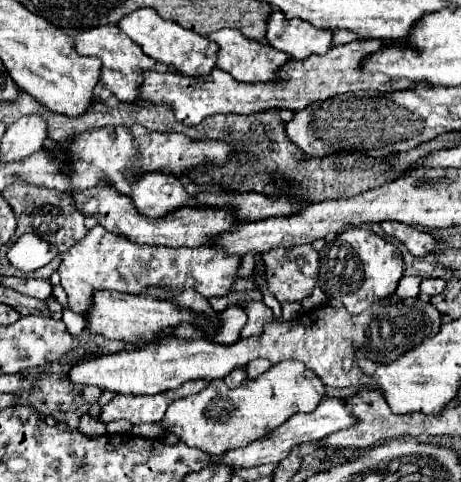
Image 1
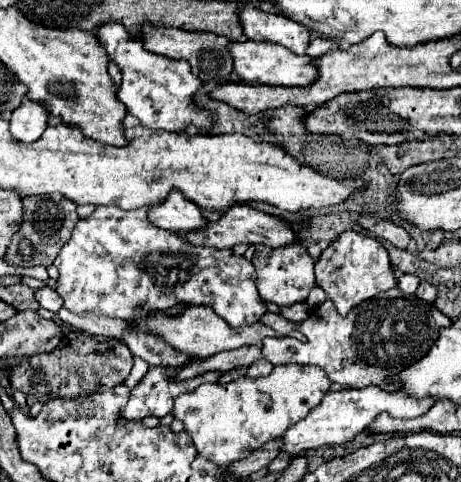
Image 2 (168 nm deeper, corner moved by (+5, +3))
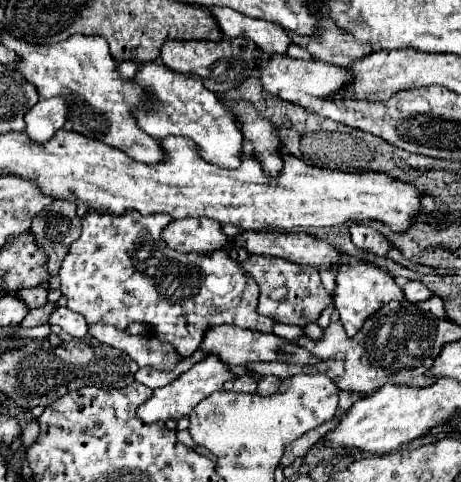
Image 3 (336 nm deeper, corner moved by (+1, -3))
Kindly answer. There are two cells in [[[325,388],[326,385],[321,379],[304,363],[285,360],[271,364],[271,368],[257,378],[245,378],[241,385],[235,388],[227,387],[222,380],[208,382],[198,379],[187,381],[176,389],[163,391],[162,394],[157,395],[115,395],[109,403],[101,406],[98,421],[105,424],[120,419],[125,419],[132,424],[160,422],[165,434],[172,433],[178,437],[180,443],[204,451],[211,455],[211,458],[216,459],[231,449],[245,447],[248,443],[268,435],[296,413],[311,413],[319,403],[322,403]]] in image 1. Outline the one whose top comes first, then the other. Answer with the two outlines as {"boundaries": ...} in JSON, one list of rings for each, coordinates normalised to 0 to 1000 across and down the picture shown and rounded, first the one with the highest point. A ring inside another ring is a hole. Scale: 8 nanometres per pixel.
{"boundaries":[[[[618,747],[607,753],[588,755],[588,763],[557,784],[531,784],[523,799],[499,805],[482,788],[451,793],[449,803],[410,820],[399,828],[382,828],[362,844],[358,863],[347,873],[358,900],[373,898],[386,907],[390,919],[401,919],[443,936],[469,952],[473,946],[512,932],[531,927],[573,902],[581,902],[605,882],[623,876],[642,857],[675,857],[698,836],[707,799],[675,770],[659,753],[644,747]]],[[[430,786],[341,820],[249,820],[236,836],[219,842],[213,873],[230,880],[271,869],[286,880],[343,878],[358,863],[369,836],[432,815],[449,797],[449,788]]]]}

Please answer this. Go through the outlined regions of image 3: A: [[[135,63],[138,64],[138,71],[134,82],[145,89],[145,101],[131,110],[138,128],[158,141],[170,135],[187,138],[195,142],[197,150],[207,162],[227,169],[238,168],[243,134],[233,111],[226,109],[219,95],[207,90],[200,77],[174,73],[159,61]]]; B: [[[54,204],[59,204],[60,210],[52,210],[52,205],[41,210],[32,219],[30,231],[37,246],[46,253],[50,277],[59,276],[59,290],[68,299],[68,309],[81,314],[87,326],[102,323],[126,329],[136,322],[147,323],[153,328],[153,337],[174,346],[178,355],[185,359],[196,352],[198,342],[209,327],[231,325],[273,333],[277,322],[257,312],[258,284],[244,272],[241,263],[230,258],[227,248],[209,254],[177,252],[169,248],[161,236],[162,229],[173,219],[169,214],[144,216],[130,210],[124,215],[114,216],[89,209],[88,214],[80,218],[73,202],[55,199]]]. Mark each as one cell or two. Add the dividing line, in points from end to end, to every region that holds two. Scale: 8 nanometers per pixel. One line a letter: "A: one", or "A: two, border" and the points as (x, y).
A: one
B: two, border (81, 218), (79, 235), (69, 246), (57, 274)

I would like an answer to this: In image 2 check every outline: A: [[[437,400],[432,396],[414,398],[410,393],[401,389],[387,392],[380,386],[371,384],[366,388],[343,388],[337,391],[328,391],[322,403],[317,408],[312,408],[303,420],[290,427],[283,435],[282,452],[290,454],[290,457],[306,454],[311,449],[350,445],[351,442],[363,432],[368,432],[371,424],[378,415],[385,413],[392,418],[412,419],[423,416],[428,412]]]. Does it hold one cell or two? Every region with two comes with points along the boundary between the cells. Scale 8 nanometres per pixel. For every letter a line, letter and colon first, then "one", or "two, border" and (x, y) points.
A: one

